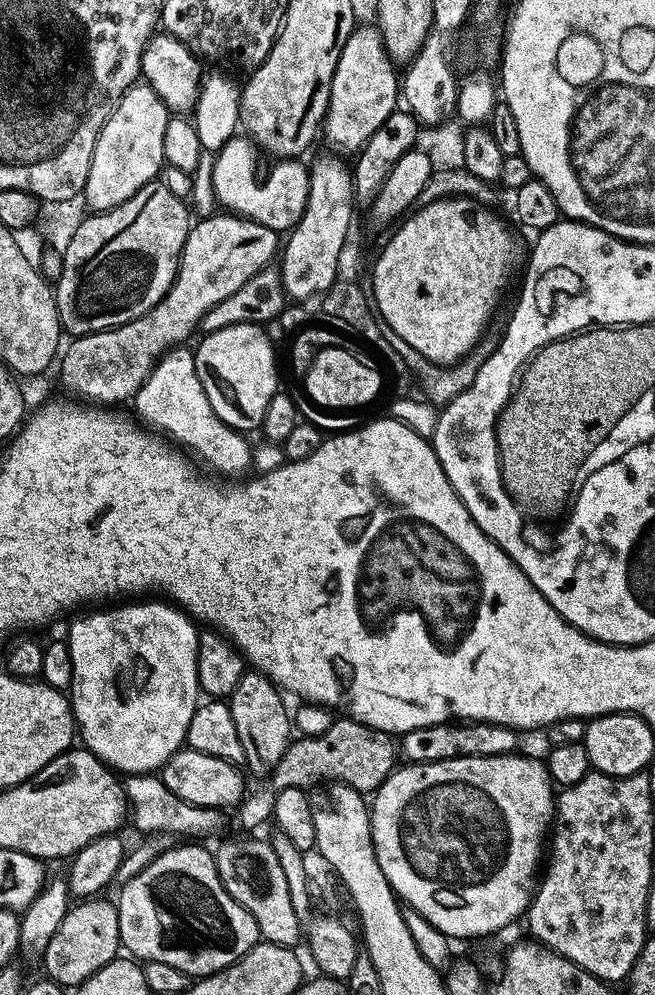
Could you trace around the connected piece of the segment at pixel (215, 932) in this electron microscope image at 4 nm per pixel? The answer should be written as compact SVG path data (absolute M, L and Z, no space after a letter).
M169 847L145 872L119 890L120 943L129 957L139 961L162 962L162 966L174 966L183 976L203 978L234 966L261 943L258 922L230 898L226 886L222 886L215 855L204 848Z

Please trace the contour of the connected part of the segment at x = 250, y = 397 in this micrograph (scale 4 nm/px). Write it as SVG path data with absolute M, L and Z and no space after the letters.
M255 324L227 327L209 333L194 352L197 376L218 419L239 433L259 431L270 402L280 391L276 350L263 327Z

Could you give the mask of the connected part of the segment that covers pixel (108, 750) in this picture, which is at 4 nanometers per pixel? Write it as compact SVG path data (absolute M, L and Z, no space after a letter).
M124 602L119 606L104 606L99 610L89 611L92 612L89 616L80 616L73 622L72 629L69 630L68 638L66 638L68 654L72 659L70 703L72 714L76 717L79 739L82 741L83 747L87 748L89 752L93 752L99 760L108 765L109 769L116 771L117 768L118 771L124 772L123 774L128 776L146 776L159 773L165 764L173 760L187 745L190 722L194 722L194 714L202 703L200 679L198 678L198 646L200 645L201 629L197 627L187 612L181 612L171 603L144 603L148 602Z

